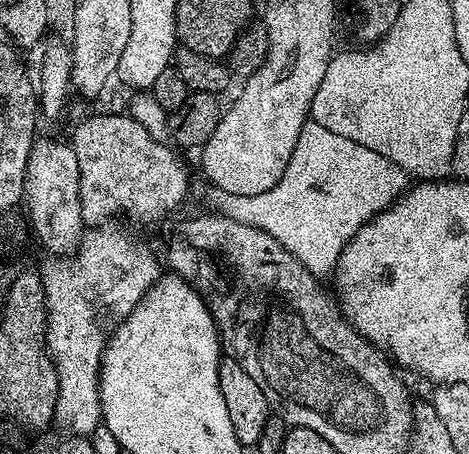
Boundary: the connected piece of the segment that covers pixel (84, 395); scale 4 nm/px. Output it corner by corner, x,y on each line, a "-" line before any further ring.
85,229
80,247
67,260
43,267
48,327
46,344
58,372
57,423
69,426
76,436
91,436
102,425
100,364
108,340
134,312
142,296
161,277
156,258
124,230

